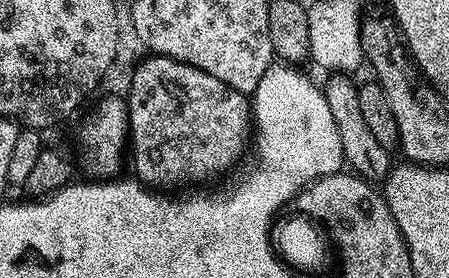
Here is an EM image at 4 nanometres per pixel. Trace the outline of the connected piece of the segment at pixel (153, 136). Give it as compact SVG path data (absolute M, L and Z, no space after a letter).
M155 53L147 56L132 71L132 84L128 87L128 95L126 94L126 102L128 106L128 137L130 138L130 167L134 172L135 178L139 182L147 185L152 189L172 189L168 187L180 187L183 183L196 183L192 185L200 185L203 179L212 179L215 175L220 175L223 171L228 171L240 159L240 154L244 151L244 146L249 146L250 136L254 131L252 122L252 105L249 96L243 95L238 89L230 89L230 85L226 85L226 81L218 81L218 77L210 77L210 73L202 73L202 69L194 69L190 65L186 65L182 61L172 59L168 55L157 55Z

